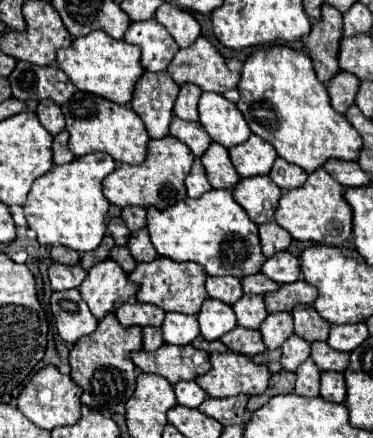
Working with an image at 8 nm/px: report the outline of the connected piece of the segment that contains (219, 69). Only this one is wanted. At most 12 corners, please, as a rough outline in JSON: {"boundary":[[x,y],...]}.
{"boundary":[[202,36],[174,56],[168,74],[224,94],[240,82]]}

